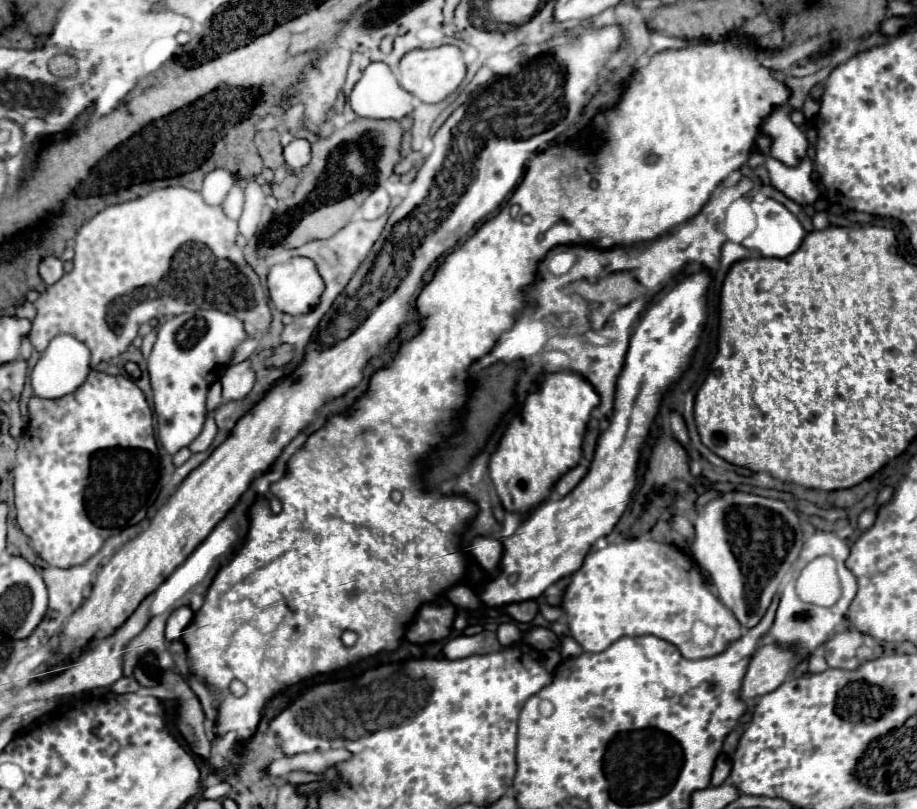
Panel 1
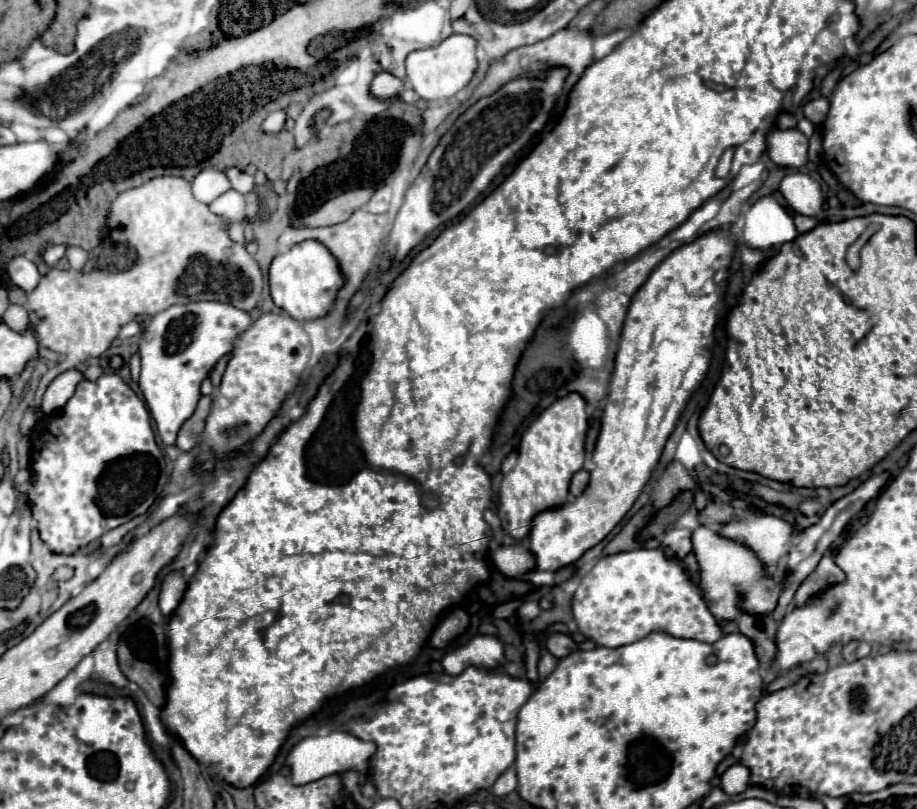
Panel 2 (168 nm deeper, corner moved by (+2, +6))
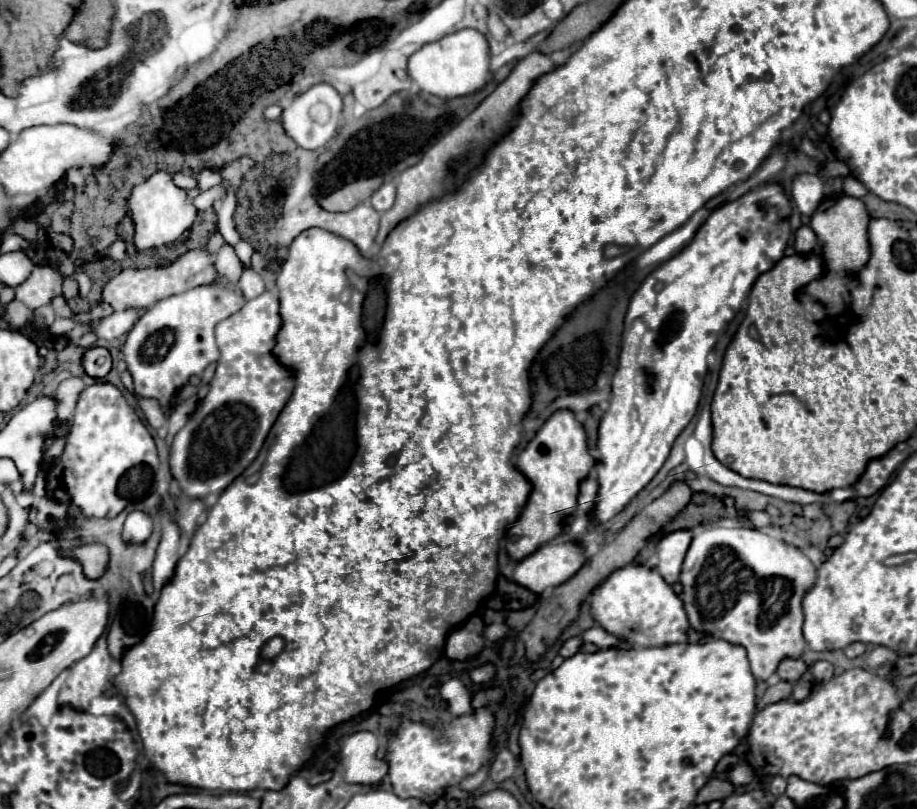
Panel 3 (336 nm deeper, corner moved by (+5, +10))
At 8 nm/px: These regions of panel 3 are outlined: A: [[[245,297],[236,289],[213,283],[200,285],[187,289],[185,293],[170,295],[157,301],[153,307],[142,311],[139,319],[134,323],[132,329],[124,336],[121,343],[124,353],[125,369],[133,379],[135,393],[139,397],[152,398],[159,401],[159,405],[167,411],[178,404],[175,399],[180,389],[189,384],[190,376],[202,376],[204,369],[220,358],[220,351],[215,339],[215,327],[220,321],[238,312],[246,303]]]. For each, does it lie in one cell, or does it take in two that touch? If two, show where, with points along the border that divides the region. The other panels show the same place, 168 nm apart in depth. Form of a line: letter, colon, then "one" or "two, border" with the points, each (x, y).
A: one

